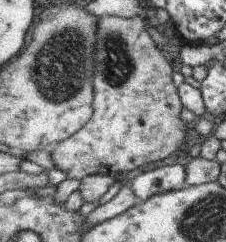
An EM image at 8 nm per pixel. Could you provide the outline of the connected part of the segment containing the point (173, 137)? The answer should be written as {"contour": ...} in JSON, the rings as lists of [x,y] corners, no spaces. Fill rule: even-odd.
{"contour":[[[102,16],[98,20],[98,52],[96,52],[96,74],[94,74],[94,118],[72,138],[60,142],[52,148],[54,162],[58,170],[64,170],[68,178],[78,178],[80,182],[90,176],[118,176],[126,174],[160,160],[166,160],[176,150],[186,146],[186,136],[190,124],[182,120],[182,96],[174,86],[172,66],[156,46],[150,36],[148,20],[144,16],[122,18],[122,16]]]}

